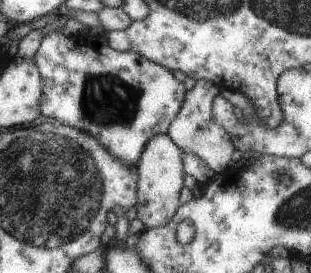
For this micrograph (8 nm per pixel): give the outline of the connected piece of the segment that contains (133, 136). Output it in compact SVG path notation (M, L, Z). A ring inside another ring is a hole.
M49 32L42 37L33 60L43 84L40 114L88 133L97 139L110 156L121 160L126 166L136 165L145 142L153 134L166 133L169 122L177 115L184 98L183 82L175 80L166 67L157 65L134 51L120 52L96 40L92 43L79 43L78 36L65 37L59 32ZM57 67L59 71L68 71L69 75L63 81L57 81L53 77Z

